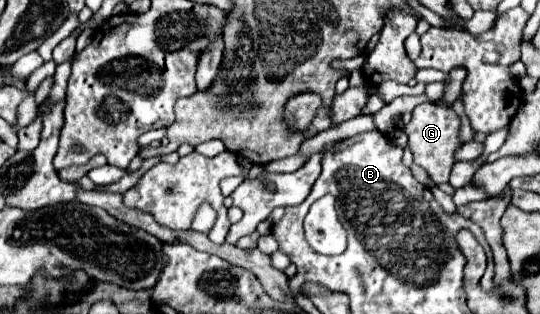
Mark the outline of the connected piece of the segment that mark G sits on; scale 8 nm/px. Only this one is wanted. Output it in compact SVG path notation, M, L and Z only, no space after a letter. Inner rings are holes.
M423 103L418 105L412 111L412 121L408 125L402 125L402 119L396 117L396 127L402 127L404 133L408 135L410 141L410 151L414 155L414 163L418 163L420 167L426 169L426 173L430 175L430 179L440 185L440 183L448 183L450 171L456 163L456 151L464 145L460 141L460 117L454 113L454 109L450 107L438 107L438 105L429 105Z

